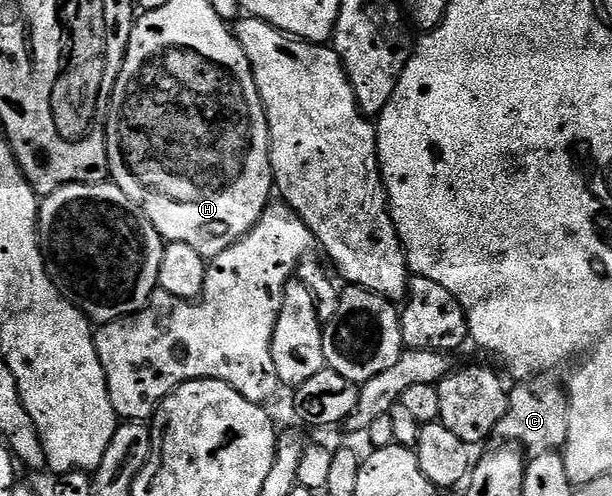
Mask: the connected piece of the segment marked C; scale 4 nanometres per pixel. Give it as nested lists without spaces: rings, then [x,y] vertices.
[[[544,374],[516,383],[507,394],[505,418],[497,429],[500,441],[510,442],[531,454],[558,449],[566,439],[567,393],[550,375]]]

